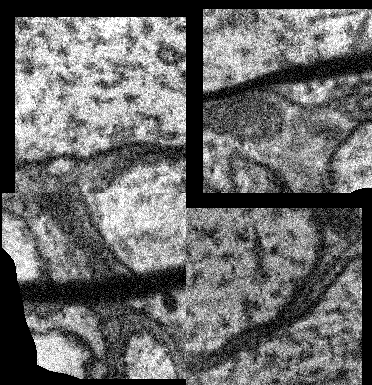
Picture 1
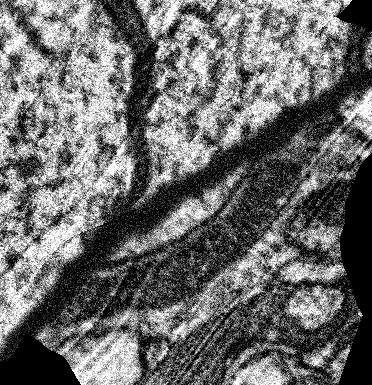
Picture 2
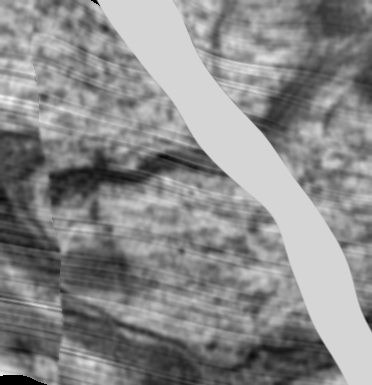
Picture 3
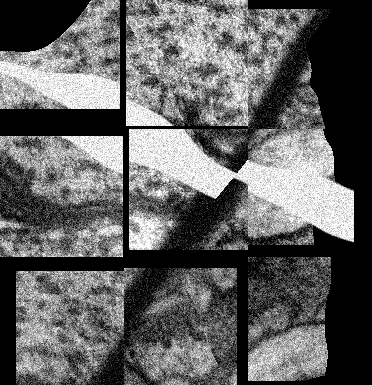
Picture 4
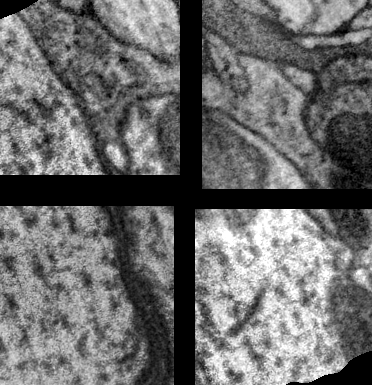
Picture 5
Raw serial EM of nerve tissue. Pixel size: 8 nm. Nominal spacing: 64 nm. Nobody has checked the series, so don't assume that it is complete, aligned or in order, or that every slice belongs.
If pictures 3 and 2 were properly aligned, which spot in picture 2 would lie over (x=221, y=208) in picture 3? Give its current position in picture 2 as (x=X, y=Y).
(x=204, y=91)

